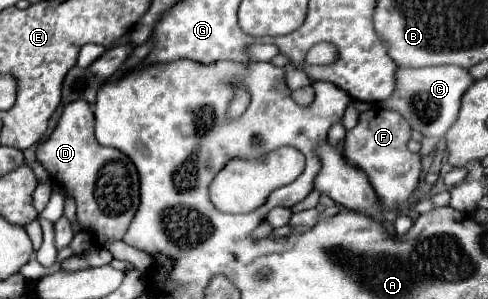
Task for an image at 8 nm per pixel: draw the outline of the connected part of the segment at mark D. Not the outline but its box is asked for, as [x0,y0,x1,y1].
[36,100,138,244]

